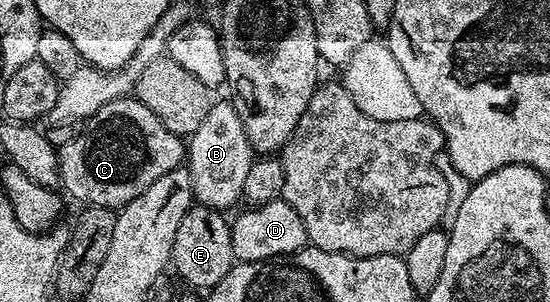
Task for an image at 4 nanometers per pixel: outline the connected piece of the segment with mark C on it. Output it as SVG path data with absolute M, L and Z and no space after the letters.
M129 95L110 101L107 105L101 106L91 116L90 121L91 127L87 131L80 132L75 139L70 139L58 147L58 178L61 190L67 196L70 194L72 198L79 199L82 205L121 210L128 201L134 200L148 189L153 181L158 181L165 173L175 171L185 162L185 140L165 129L164 123L152 113L152 109L135 96Z

